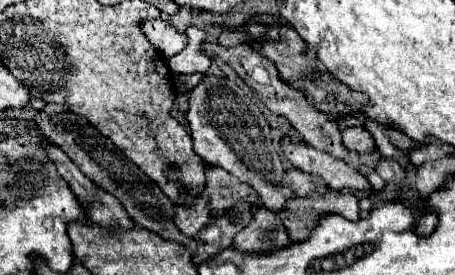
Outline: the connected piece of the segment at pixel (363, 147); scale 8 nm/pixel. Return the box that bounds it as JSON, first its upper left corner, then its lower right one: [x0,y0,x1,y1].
[342,127,374,153]

